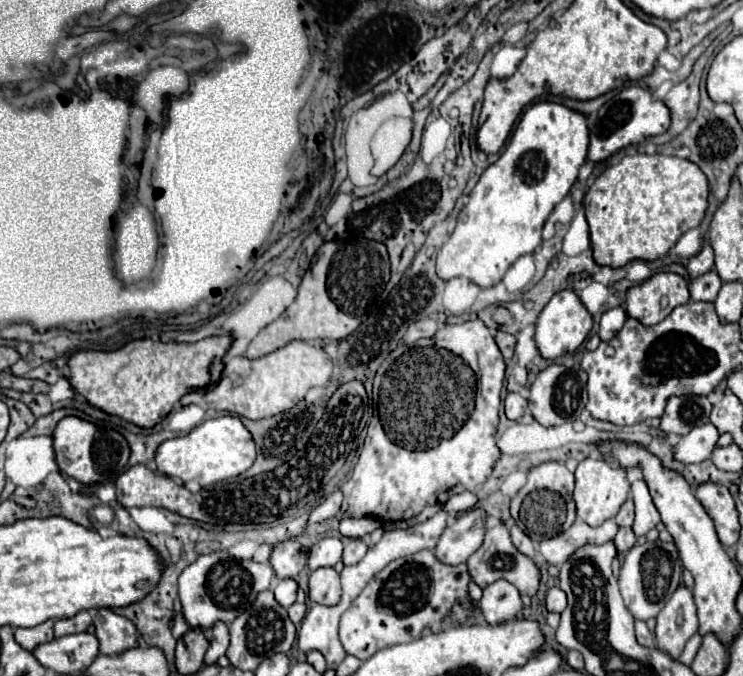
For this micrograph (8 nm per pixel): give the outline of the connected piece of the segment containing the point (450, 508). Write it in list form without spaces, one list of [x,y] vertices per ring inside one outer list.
[[[464,491],[460,495],[454,495],[452,499],[448,499],[448,503],[444,505],[444,509],[448,513],[464,513],[464,511],[470,511],[472,507],[476,507],[476,495],[470,493],[470,491]]]

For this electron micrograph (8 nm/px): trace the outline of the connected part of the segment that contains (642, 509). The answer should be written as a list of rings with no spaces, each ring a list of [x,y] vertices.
[[[644,481],[632,483],[632,497],[634,497],[634,503],[636,503],[636,519],[634,519],[632,529],[640,537],[640,535],[646,535],[652,527],[658,525],[660,515],[658,515],[658,509],[654,507],[654,503],[652,503],[652,497],[650,497]]]

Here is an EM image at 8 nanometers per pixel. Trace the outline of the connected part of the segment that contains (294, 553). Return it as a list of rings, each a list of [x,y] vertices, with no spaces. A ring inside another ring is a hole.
[[[288,539],[272,549],[270,565],[280,579],[296,577],[308,563],[308,551],[298,539]]]

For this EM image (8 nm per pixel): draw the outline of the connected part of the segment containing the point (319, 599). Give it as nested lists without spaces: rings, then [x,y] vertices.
[[[334,567],[310,573],[310,601],[322,605],[336,605],[340,601],[340,575]]]

